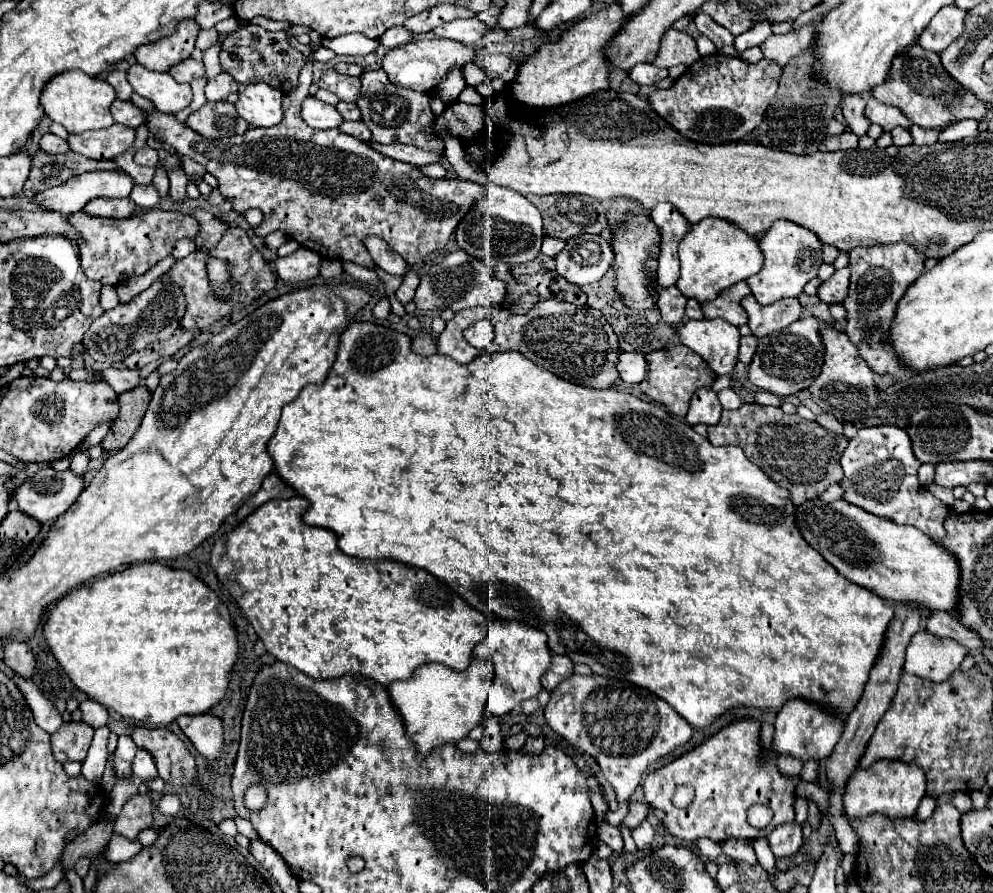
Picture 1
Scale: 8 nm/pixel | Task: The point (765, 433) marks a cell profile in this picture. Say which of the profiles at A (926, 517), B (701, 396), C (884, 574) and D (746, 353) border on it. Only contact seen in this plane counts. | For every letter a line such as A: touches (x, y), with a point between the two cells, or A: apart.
A: touches (840, 464)
B: touches (719, 420)
C: touches (807, 501)
D: apart

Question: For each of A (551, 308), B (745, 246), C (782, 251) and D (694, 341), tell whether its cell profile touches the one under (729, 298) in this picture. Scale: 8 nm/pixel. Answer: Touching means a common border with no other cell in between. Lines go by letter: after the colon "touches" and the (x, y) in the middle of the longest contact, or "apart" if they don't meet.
A: apart
B: touches (723, 291)
C: touches (749, 286)
D: touches (724, 319)

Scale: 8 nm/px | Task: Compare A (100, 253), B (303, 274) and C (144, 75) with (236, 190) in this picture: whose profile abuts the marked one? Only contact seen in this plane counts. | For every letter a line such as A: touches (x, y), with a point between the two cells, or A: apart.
A: apart
B: touches (311, 250)
C: touches (163, 112)

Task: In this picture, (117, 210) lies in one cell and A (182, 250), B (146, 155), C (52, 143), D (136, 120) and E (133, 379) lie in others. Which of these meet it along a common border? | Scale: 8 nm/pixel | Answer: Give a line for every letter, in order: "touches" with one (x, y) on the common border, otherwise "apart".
A: apart
B: apart
C: apart
D: apart
E: apart

